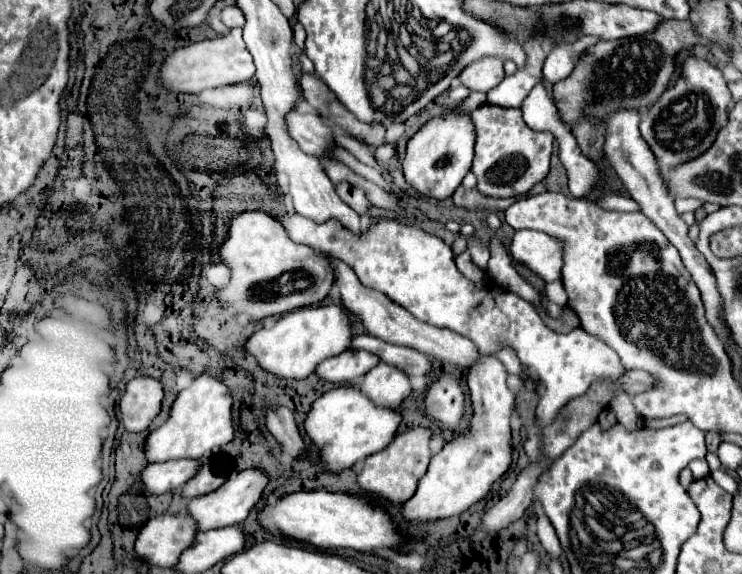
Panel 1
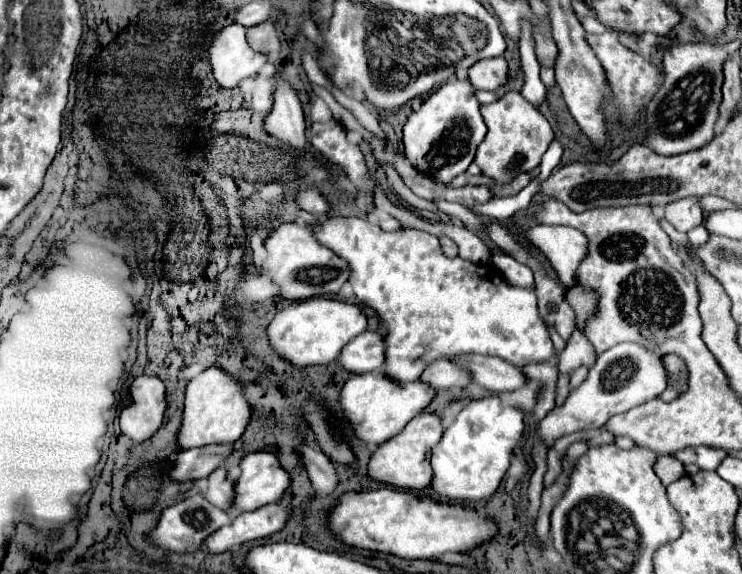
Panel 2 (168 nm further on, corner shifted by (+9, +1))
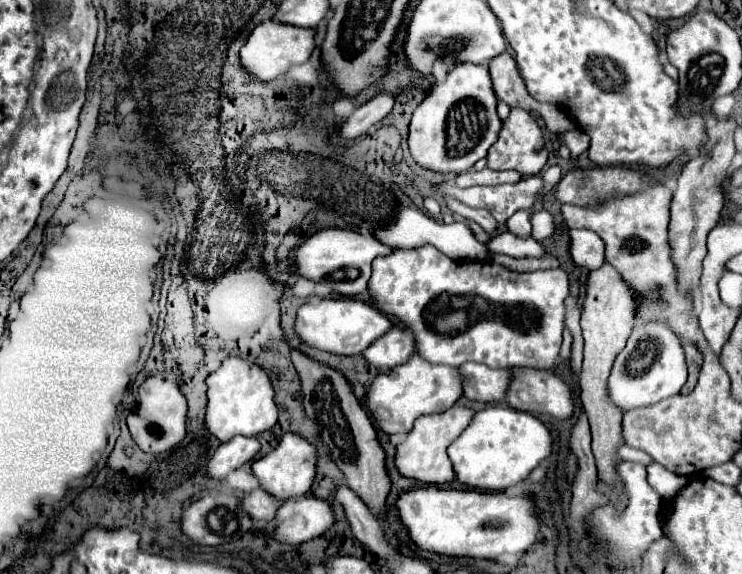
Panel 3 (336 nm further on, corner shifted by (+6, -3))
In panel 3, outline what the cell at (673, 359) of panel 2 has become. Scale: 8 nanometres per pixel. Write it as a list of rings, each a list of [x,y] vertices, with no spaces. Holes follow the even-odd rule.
[[[682,345],[682,347],[684,347],[686,363],[688,363],[688,381],[686,381],[686,385],[682,387],[682,393],[680,393],[680,395],[688,395],[688,393],[696,387],[698,371],[700,371],[700,367],[702,367],[702,355],[700,355],[700,351],[698,351],[694,345]]]

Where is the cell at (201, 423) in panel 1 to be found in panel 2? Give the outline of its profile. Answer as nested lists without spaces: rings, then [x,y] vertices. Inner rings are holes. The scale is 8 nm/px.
[[[209,367],[187,385],[183,423],[177,441],[183,449],[205,447],[211,443],[233,443],[243,435],[245,427],[251,421],[251,415],[253,407],[243,397],[243,385],[221,367]]]

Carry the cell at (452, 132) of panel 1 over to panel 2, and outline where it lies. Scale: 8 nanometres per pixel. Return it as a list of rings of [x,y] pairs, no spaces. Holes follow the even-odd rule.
[[[455,79],[433,91],[417,111],[413,111],[403,127],[405,157],[415,169],[451,183],[451,179],[471,165],[477,147],[487,135],[487,125],[481,115],[481,103],[475,97],[475,87],[469,79]]]

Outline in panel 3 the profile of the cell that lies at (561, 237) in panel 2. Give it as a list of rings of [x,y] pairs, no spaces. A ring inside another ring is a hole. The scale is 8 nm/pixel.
[[[572,229],[570,235],[570,257],[578,271],[592,271],[604,265],[604,243],[594,231]]]

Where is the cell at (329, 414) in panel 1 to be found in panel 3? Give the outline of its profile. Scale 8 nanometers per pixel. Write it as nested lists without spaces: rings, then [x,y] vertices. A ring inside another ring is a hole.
[[[412,355],[404,365],[378,373],[366,391],[368,411],[386,435],[404,435],[420,415],[442,413],[450,409],[462,395],[458,373],[454,367],[430,365],[418,355]]]

